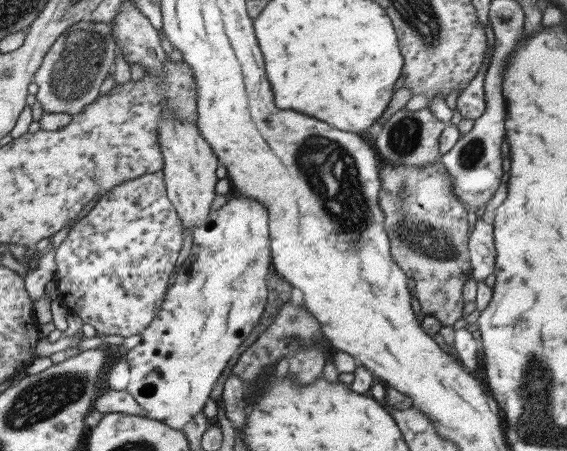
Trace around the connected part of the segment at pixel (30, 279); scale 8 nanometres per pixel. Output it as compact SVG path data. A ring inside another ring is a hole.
M56 248L50 250L38 261L38 266L28 269L24 277L24 289L33 303L45 297L45 285L54 279L57 264L55 262Z

